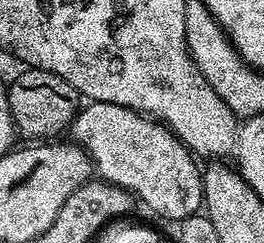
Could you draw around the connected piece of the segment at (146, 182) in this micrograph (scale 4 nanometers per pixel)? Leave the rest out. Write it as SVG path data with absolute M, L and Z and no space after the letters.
M89 102L73 117L72 132L72 139L85 149L93 161L96 175L109 184L132 192L155 215L180 222L202 211L202 169L197 169L198 161L194 153L185 147L185 143L169 129L169 125L127 106Z

